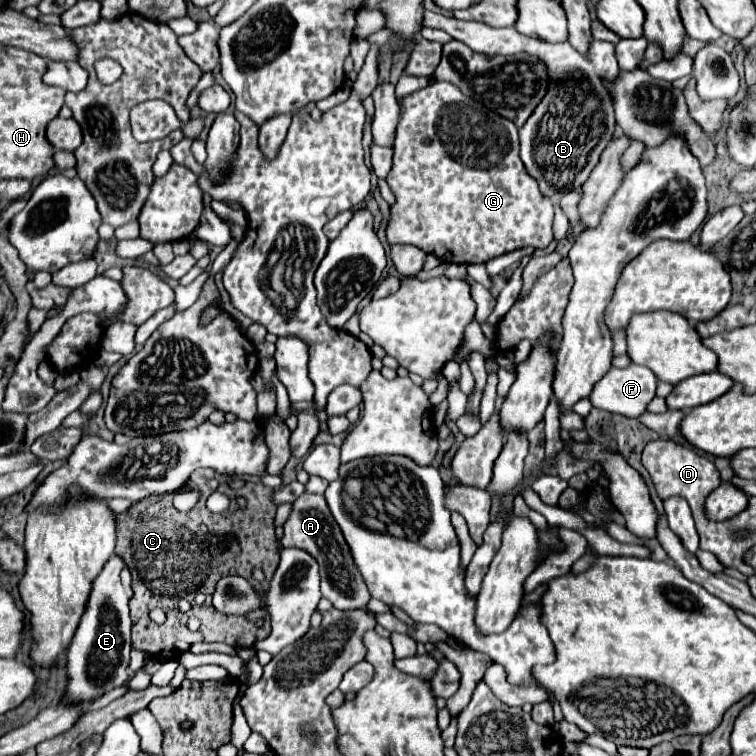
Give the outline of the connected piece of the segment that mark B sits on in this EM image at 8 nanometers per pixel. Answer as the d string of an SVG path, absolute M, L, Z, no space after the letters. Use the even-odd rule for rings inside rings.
M425 10L425 22L421 24L423 28L445 30L455 40L469 44L475 52L505 56L529 52L545 60L549 68L549 90L537 110L519 130L521 160L527 172L539 182L545 196L565 194L569 184L583 184L589 178L589 172L599 162L601 152L615 132L613 100L601 82L601 78L615 78L619 74L613 42L591 42L589 54L581 56L571 48L569 42L549 44L537 38L525 38L515 28L491 28L481 22L465 22L431 10Z

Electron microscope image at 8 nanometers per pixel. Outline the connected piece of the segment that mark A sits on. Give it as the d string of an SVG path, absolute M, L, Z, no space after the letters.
M307 492L301 494L301 498L297 498L293 502L291 514L289 514L287 522L283 524L283 530L285 530L285 536L283 536L281 544L285 548L289 548L289 546L303 548L309 554L313 554L317 558L317 562L321 564L321 594L323 594L323 598L327 598L333 604L333 608L337 608L337 610L365 608L371 594L353 564L349 546L345 544L343 534L339 530L337 522L333 520L323 496L307 494Z

